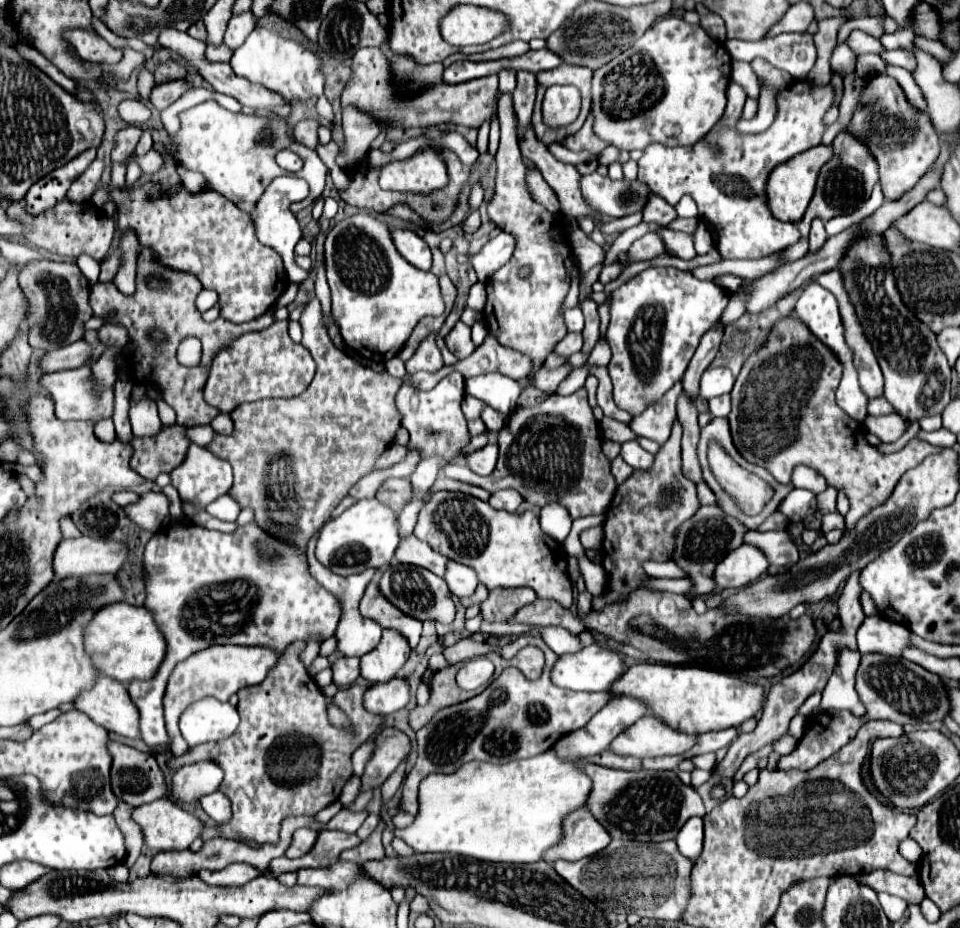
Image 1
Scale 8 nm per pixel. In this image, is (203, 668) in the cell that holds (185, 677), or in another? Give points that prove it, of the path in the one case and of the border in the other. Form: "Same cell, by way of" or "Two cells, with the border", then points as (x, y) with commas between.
Same cell, by way of (191, 665)

